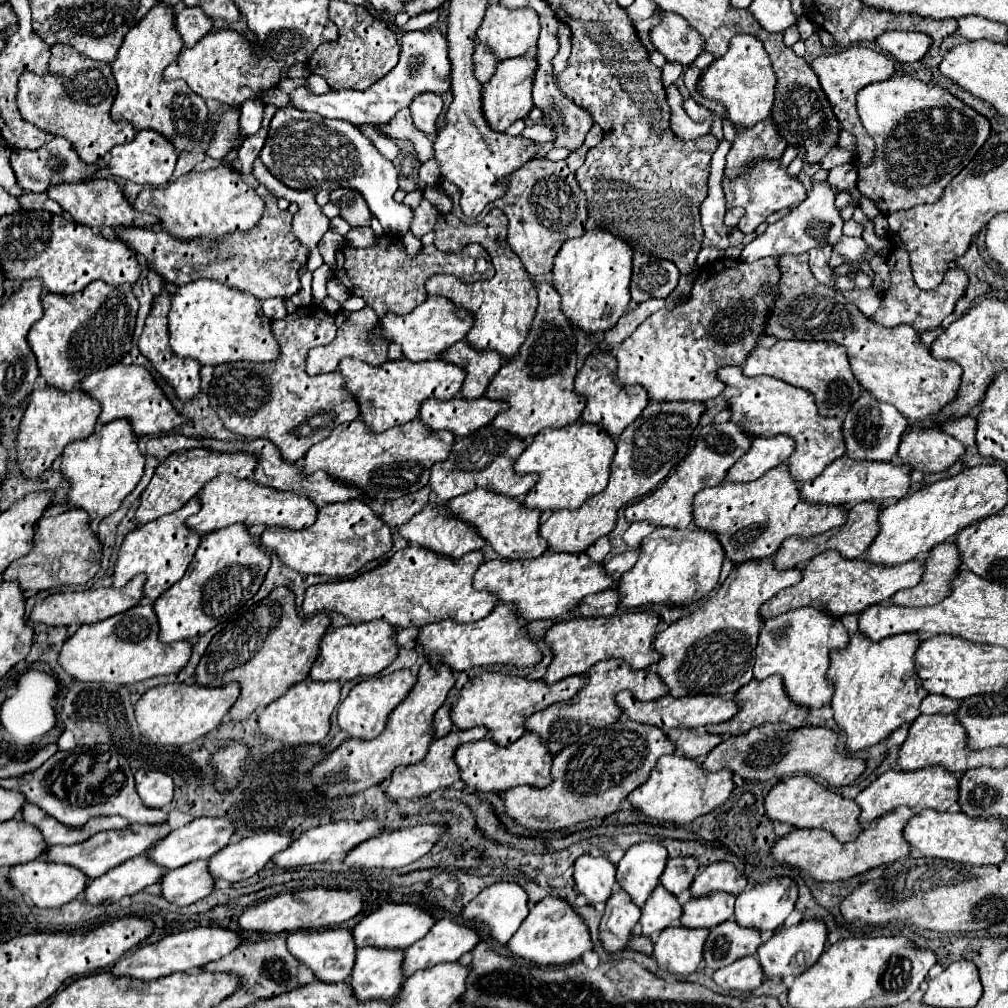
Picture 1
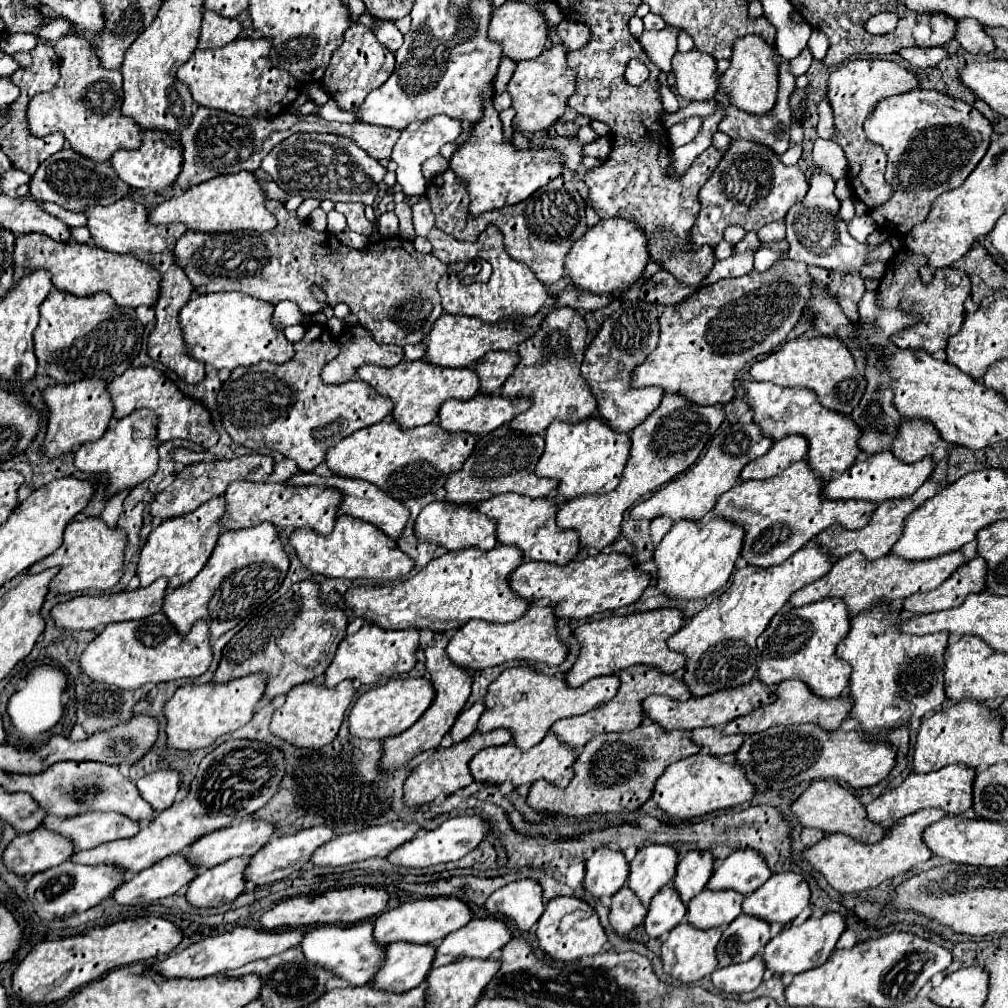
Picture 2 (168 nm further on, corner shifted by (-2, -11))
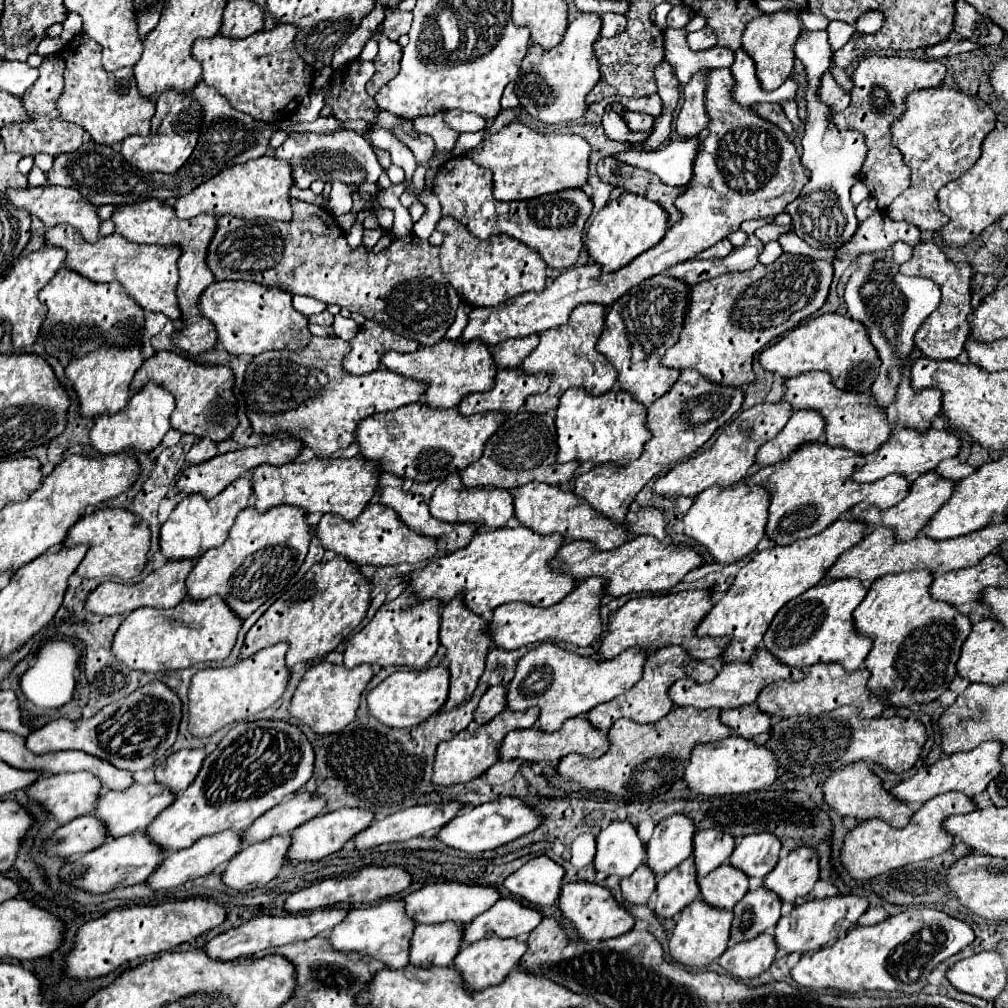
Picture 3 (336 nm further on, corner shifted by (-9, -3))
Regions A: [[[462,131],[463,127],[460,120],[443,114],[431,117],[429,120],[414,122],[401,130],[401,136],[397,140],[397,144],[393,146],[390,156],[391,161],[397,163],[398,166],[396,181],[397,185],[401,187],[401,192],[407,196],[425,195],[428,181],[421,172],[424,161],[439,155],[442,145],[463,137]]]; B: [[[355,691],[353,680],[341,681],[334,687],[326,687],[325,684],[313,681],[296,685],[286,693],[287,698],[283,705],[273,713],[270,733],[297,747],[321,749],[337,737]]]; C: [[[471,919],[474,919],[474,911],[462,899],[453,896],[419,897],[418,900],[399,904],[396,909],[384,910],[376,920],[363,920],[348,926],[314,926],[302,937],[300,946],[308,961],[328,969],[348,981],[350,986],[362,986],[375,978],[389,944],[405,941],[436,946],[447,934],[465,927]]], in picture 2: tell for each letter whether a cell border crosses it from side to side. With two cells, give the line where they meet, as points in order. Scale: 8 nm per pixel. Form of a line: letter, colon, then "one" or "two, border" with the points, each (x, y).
A: one
B: one
C: two, border (373, 920), (373, 937), (379, 943), (386, 945)

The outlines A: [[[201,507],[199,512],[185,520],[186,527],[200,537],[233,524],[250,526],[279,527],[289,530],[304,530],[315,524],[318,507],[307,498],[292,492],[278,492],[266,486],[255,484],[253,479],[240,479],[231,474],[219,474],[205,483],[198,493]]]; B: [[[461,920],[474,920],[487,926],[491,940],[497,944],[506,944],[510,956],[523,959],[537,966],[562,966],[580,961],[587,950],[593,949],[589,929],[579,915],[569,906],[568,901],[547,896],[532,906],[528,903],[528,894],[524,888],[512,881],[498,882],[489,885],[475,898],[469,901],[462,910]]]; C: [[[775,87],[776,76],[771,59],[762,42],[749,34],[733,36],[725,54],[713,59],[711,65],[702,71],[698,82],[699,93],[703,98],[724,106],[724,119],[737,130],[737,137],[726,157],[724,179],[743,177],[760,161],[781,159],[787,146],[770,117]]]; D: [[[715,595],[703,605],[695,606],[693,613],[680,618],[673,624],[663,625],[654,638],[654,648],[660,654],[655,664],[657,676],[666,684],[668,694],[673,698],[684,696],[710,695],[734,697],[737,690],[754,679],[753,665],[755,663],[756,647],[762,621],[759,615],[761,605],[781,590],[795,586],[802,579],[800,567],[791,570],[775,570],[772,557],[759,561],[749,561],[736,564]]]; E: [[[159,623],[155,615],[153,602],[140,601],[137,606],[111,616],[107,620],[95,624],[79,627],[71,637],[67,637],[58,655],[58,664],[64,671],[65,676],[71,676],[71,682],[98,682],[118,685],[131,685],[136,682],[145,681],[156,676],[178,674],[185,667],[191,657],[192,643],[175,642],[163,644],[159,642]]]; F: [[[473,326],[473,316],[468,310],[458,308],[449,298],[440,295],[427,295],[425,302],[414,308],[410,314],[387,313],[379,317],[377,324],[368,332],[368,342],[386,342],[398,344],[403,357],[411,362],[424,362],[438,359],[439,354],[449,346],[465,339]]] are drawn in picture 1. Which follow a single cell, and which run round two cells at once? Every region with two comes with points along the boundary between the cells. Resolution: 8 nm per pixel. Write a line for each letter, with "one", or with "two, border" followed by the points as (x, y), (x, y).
A: one
B: two, border (530, 906), (527, 915), (506, 943)
C: two, border (769, 117), (763, 118), (752, 126), (736, 129)
D: one
E: one
F: one

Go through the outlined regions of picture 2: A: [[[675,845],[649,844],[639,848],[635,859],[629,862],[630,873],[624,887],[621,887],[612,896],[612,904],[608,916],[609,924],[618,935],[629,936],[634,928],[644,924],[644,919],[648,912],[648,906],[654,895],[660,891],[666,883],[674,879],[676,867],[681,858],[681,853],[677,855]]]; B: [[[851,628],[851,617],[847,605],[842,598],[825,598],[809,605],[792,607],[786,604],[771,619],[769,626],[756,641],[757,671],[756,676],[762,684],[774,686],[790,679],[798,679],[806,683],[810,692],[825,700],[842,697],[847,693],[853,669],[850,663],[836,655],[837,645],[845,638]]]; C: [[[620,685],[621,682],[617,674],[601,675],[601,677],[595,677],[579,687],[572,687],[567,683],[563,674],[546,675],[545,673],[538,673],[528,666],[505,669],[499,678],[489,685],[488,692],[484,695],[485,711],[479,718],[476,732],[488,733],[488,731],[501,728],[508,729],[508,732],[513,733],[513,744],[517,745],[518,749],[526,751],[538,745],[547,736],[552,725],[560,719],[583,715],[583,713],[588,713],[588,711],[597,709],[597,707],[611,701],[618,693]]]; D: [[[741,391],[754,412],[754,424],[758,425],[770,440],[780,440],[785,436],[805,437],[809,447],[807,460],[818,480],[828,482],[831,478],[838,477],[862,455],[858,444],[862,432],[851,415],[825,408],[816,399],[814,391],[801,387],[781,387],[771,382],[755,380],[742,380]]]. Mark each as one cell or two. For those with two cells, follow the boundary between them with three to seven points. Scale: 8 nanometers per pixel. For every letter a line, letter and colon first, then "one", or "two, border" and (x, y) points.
A: two, border (625, 884), (636, 895), (647, 906)
B: one
C: one
D: one

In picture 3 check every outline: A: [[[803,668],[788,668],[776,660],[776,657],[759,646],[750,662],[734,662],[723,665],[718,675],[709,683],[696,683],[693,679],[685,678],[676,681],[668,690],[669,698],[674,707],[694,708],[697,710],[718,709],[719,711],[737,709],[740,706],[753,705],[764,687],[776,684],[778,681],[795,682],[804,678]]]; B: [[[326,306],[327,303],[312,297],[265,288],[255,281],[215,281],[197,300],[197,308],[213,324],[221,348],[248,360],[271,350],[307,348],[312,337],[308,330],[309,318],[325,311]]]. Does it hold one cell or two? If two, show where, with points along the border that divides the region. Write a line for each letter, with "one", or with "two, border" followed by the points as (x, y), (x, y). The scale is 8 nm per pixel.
A: one
B: two, border (293, 295), (291, 297), (291, 305), (308, 318)

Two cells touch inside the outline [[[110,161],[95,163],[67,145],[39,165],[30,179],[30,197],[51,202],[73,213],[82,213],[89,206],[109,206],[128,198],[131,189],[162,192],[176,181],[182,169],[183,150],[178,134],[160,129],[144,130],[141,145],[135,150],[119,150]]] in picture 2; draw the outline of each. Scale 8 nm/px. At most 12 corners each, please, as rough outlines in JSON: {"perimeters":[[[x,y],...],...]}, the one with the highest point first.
{"perimeters":[[[144,130],[110,158],[133,189],[162,192],[182,169],[178,134]],[[67,145],[39,165],[30,197],[73,213],[128,198],[109,161]]]}

